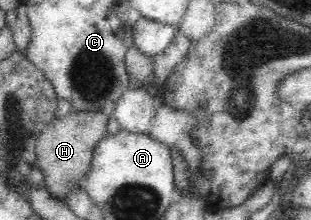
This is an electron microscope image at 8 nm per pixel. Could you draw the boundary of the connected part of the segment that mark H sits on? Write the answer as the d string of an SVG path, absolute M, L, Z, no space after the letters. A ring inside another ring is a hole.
M73 112L62 118L53 118L38 137L36 143L37 168L43 174L42 187L59 202L68 200L71 190L81 188L83 179L92 166L93 152L107 132L109 116L100 112Z

